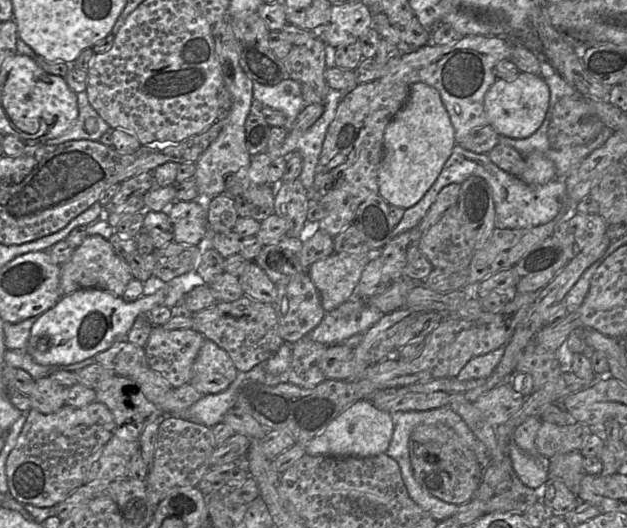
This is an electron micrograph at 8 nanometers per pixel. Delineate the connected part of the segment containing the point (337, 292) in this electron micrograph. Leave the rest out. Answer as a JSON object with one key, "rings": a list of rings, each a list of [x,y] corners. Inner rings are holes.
{"rings":[[[372,249],[367,256],[354,256],[334,252],[332,255],[313,263],[308,268],[308,274],[319,293],[325,312],[336,309],[356,294],[356,287],[361,279],[363,270],[371,260],[380,258],[379,255],[380,251]]]}

